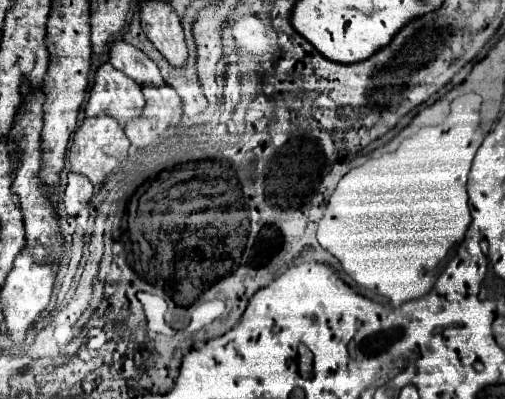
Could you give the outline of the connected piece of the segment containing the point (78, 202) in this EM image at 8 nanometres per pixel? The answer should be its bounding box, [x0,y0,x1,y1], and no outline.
[64,173,94,215]

